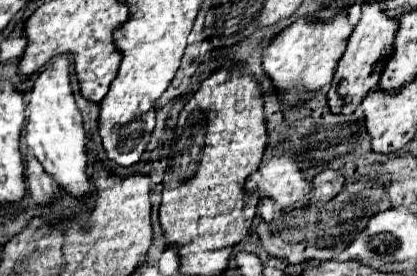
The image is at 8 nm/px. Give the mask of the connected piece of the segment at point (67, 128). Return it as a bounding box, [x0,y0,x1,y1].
[25,56,91,196]

